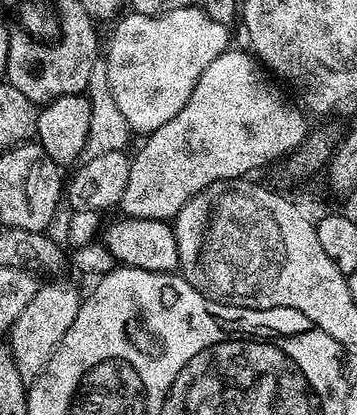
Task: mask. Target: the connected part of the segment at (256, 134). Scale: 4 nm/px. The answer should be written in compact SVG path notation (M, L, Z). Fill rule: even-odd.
M230 47L223 55L216 57L207 71L199 75L199 83L191 99L187 99L183 111L148 134L144 138L145 146L137 154L132 154L131 179L127 179L127 191L123 191L119 206L124 216L169 221L176 218L177 212L195 194L203 191L203 187L216 181L230 181L233 177L252 174L249 173L252 169L296 152L305 142L311 132L311 126L305 122L306 114L273 86L274 78L262 68L256 56L242 49Z

